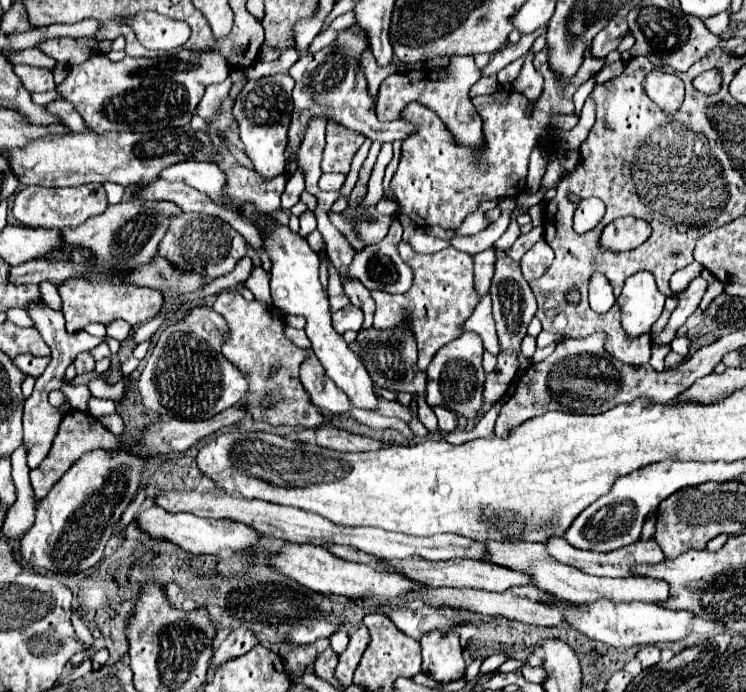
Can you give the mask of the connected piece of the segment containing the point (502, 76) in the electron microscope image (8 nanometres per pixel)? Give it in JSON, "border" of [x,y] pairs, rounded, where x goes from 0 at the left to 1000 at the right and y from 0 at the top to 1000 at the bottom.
{"border":[[[696,84],[693,90],[685,90],[682,95],[677,95],[674,101],[669,101],[666,113],[669,113],[669,121],[677,121],[677,118],[688,118],[698,101],[698,92],[701,92],[701,84]]]}

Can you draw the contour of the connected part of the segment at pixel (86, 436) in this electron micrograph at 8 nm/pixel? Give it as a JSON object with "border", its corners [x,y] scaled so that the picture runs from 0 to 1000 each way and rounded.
{"border":[[[95,592],[87,598],[82,616],[79,616],[79,624],[71,636],[71,645],[63,656],[63,662],[55,668],[52,676],[42,679],[39,682],[39,691],[42,691],[42,702],[44,702],[44,711],[50,720],[58,720],[63,717],[63,711],[71,705],[71,699],[117,653],[125,653],[125,650],[133,650],[138,647],[138,653],[157,653],[154,642],[160,642],[160,633],[154,627],[149,627],[133,607],[127,607],[125,601],[114,598],[114,595],[103,595],[103,592]]]}

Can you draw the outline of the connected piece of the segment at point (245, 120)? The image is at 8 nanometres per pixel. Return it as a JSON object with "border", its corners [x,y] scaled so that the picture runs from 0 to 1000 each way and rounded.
{"border":[[[369,107],[347,116],[334,116],[320,139],[315,142],[315,173],[320,179],[323,205],[328,211],[328,223],[339,234],[339,246],[353,254],[355,260],[363,260],[382,249],[382,211],[385,211],[385,185],[390,171],[390,130],[393,116],[387,107]]]}

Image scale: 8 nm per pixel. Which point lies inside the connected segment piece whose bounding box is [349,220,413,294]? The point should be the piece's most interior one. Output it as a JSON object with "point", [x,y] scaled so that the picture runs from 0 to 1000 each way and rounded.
{"point":[508,386]}

